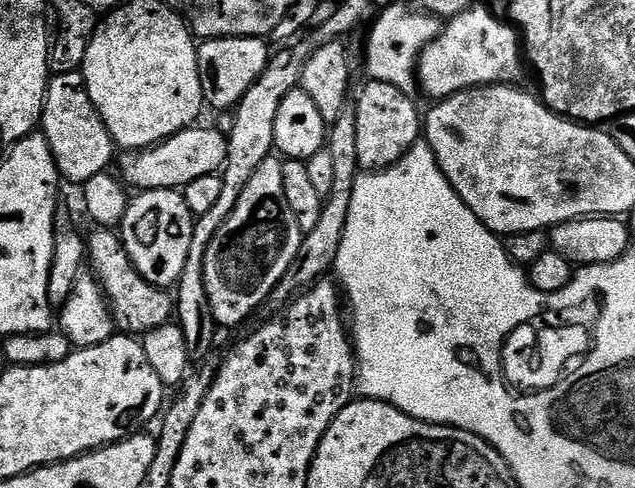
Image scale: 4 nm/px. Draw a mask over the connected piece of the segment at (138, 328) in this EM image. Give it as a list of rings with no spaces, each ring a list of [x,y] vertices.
[[[97,229],[87,239],[87,263],[101,285],[101,291],[113,312],[113,325],[130,337],[143,337],[151,329],[170,322],[175,315],[175,303],[168,290],[147,282],[135,269],[129,254],[121,244],[120,234],[113,229]]]

